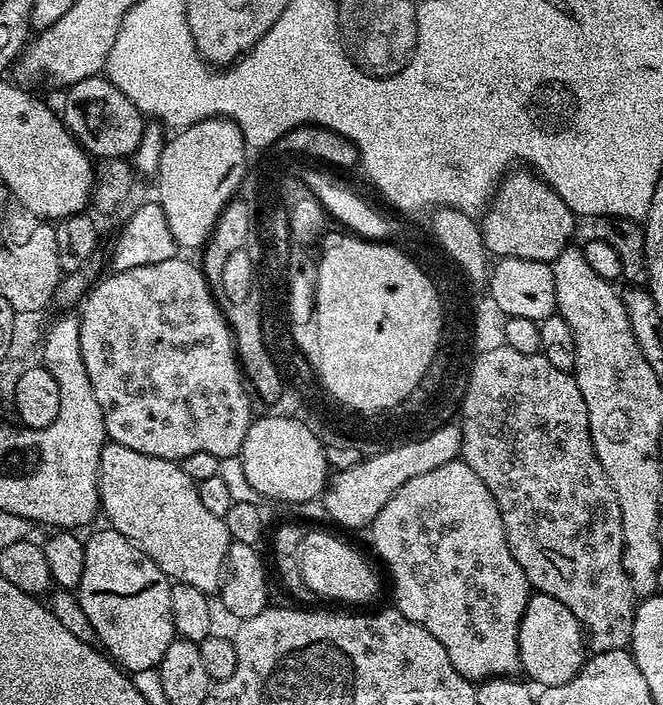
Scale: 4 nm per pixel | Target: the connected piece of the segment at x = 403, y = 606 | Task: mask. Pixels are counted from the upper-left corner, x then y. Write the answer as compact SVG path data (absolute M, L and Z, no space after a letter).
M463 459L451 460L446 462L446 466L438 466L434 470L426 470L426 474L418 474L418 478L410 478L410 482L402 485L394 494L394 498L390 498L390 502L386 502L382 510L378 510L370 525L371 532L372 544L392 575L392 596L396 599L394 601L396 611L410 618L410 622L418 622L418 626L430 630L430 634L434 634L434 638L438 638L438 642L446 646L446 654L450 654L450 662L454 662L454 670L458 670L458 674L462 674L465 680L483 682L493 678L512 678L521 671L518 630L522 614L528 605L530 585L522 566L518 566L518 562L514 562L510 554L506 530L502 526L502 514L498 510L498 502L494 502L494 494L486 490L486 482L482 482L482 478L478 478L478 474L474 474L474 470L470 470Z

